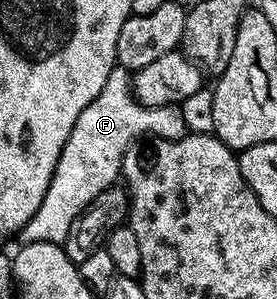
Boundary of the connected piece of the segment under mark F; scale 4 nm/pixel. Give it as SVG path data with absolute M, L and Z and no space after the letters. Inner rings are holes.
M116 67L105 78L105 86L101 86L101 94L81 110L77 122L73 126L73 134L69 134L69 142L65 142L65 150L61 150L61 158L57 158L57 166L53 170L53 178L45 196L41 198L41 206L21 233L23 244L33 242L53 242L64 244L69 234L69 226L83 213L85 206L97 198L106 188L112 187L120 179L123 170L125 150L140 138L158 138L160 140L180 140L188 135L187 120L183 117L182 107L145 106L131 93L132 73L125 68Z

